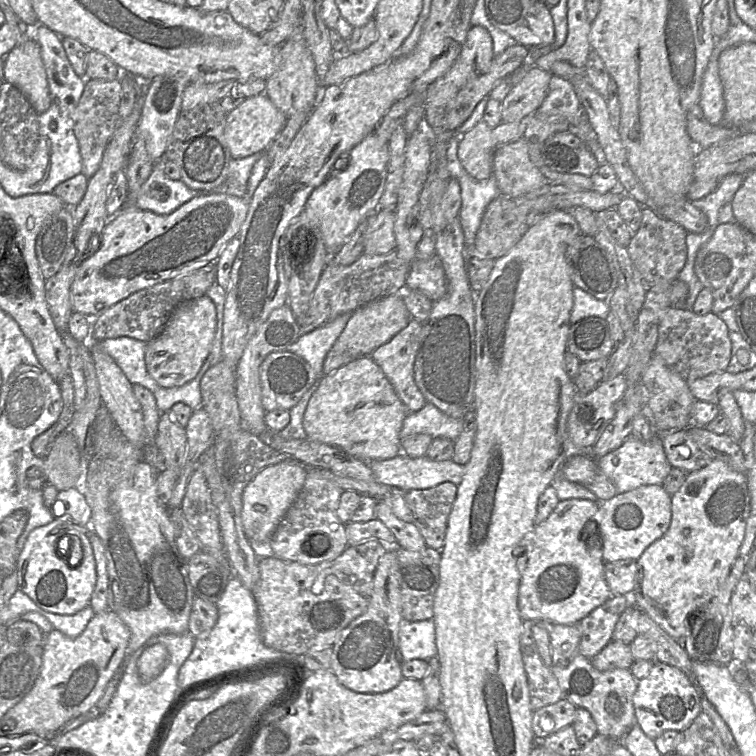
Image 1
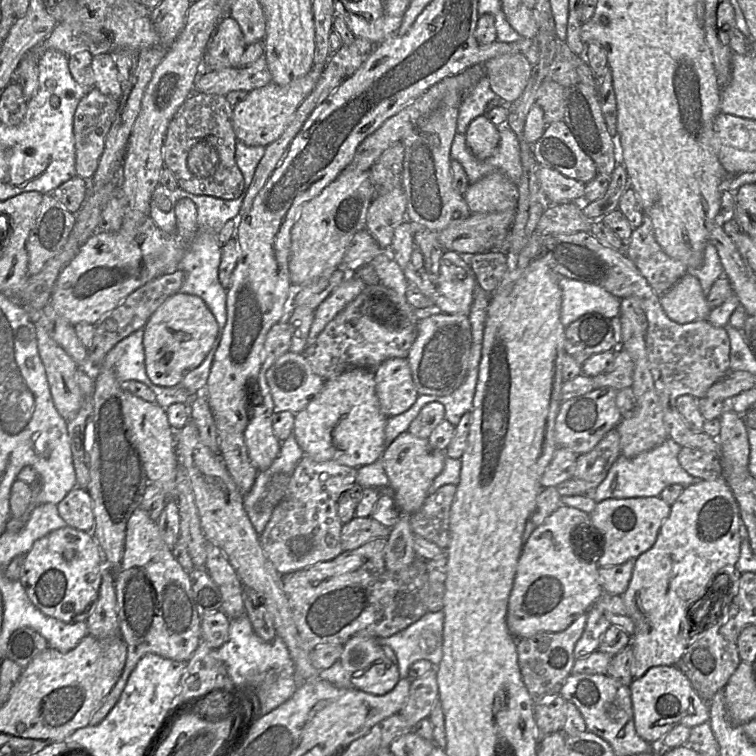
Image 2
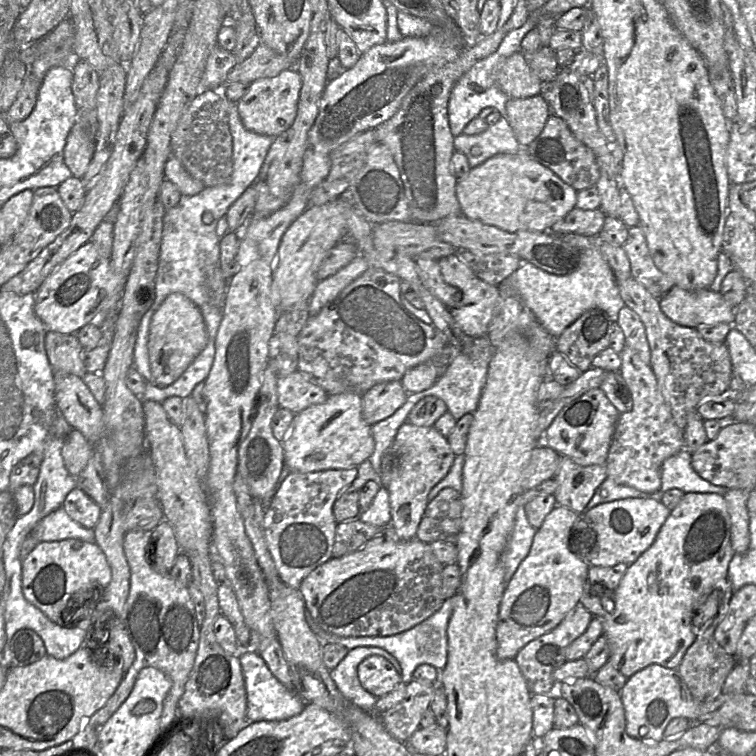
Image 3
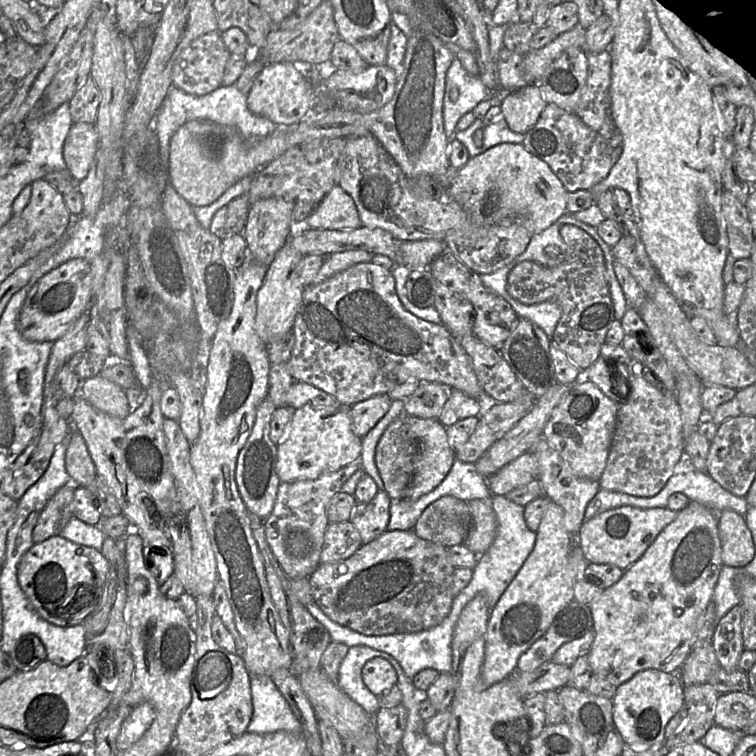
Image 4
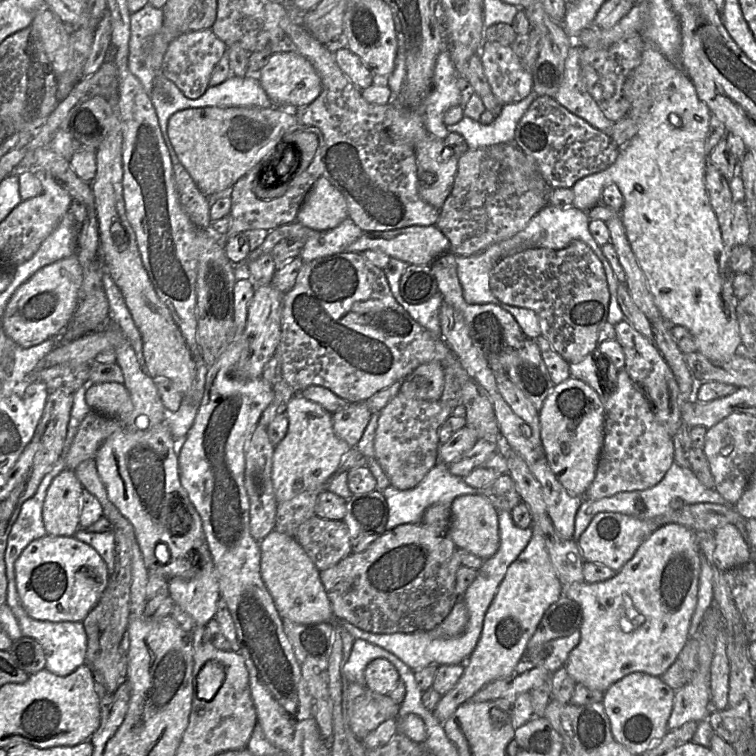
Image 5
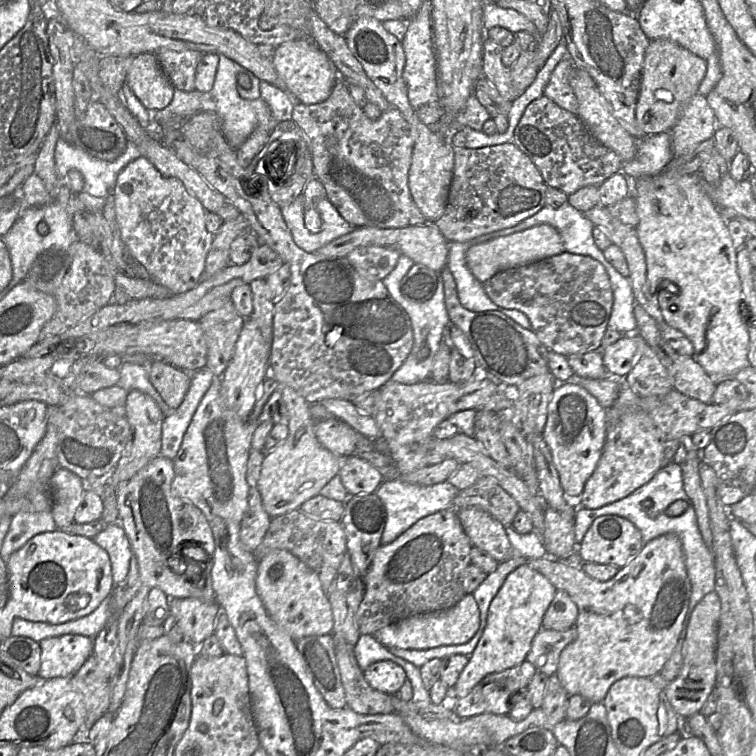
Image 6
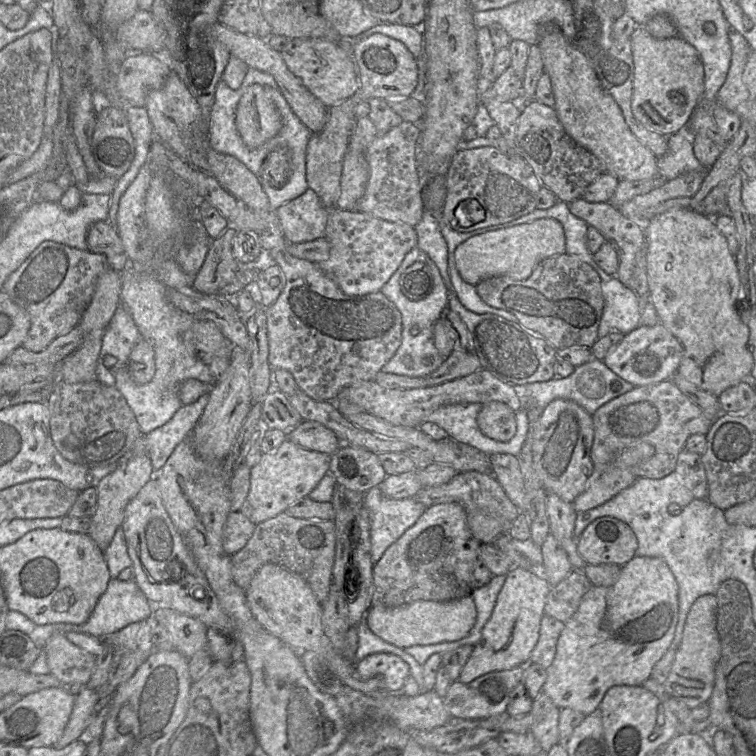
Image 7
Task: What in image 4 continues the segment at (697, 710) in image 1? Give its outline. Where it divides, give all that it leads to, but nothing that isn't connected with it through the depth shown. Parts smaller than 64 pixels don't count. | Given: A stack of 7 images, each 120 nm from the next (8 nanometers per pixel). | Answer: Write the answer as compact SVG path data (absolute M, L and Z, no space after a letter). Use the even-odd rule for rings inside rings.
M646 669L617 686L612 703L613 720L624 742L641 749L657 748L665 741L669 720L684 708L684 685L674 672Z

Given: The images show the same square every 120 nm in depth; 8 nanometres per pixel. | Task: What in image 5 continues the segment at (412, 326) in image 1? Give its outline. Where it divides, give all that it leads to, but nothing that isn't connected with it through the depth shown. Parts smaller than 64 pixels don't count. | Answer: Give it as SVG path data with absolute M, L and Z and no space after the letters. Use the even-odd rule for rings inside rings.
M365 402L348 403L332 414L333 430L340 439L355 448L371 415L372 412Z

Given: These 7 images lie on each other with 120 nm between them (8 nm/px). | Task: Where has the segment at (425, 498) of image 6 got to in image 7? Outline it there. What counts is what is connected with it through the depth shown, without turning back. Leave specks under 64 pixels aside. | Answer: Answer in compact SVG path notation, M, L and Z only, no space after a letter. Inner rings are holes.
M374 487L364 494L364 506L370 516L371 559L373 565L381 559L391 545L418 521L427 509L414 497L406 499L388 498L384 496L379 487Z

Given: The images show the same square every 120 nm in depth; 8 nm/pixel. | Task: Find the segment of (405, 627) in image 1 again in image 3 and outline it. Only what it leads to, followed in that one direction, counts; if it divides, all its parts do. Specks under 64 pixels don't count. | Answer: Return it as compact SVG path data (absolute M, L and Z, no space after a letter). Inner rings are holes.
M458 592L451 598L446 599L439 610L420 624L404 632L390 636L371 636L371 637L341 637L324 631L311 617L305 608L305 618L315 635L321 641L321 646L327 643L340 644L351 650L357 647L379 647L393 655L400 663L404 683L413 680L415 669L421 664L429 664L442 670L448 659L448 638L447 626L453 613L453 609L458 602Z

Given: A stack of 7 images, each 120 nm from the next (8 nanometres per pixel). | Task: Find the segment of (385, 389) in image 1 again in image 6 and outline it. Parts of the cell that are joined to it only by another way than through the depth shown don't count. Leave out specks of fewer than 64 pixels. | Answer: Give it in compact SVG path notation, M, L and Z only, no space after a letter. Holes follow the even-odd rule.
M280 386L282 399L289 414L288 435L276 448L265 453L258 489L262 505L267 514L274 518L299 507L339 473L342 458L323 447L314 432L316 420L310 414L309 403L294 389Z

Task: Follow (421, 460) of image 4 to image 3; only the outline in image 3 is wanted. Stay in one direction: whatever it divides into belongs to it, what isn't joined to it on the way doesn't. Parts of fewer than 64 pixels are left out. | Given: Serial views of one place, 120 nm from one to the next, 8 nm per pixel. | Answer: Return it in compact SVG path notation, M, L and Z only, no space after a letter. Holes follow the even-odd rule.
M404 422L392 443L394 454L393 467L384 472L384 486L389 492L391 530L400 540L411 540L416 537L420 521L428 505L428 494L451 469L456 455L448 439L440 434L434 426L416 426Z

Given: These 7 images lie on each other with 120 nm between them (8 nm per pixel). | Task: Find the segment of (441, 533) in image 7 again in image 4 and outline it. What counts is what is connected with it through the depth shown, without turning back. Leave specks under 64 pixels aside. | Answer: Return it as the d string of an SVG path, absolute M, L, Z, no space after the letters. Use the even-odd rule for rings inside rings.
M386 530L371 542L362 544L349 558L335 562L321 563L308 578L312 590L313 602L317 604L332 621L363 635L382 636L419 632L439 624L449 614L452 608L454 598L452 578L454 569L455 567L448 559L446 547L418 537L413 530Z

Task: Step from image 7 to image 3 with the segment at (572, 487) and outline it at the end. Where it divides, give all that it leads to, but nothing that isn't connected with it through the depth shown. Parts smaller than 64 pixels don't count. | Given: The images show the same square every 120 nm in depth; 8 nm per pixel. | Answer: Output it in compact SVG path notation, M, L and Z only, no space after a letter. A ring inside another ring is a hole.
M600 388L564 406L543 435L543 444L580 466L606 465L620 413Z

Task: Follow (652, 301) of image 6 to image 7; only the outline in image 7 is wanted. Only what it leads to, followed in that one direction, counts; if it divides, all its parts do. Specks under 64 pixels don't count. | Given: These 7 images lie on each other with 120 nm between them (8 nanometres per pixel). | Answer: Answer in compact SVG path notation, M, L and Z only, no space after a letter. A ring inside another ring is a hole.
M583 198L575 199L568 204L569 211L585 221L588 226L596 228L607 242L612 243L618 253L619 266L616 276L626 287L634 291L635 257L638 251L645 247L643 224L625 218L618 208L610 202L591 203Z

